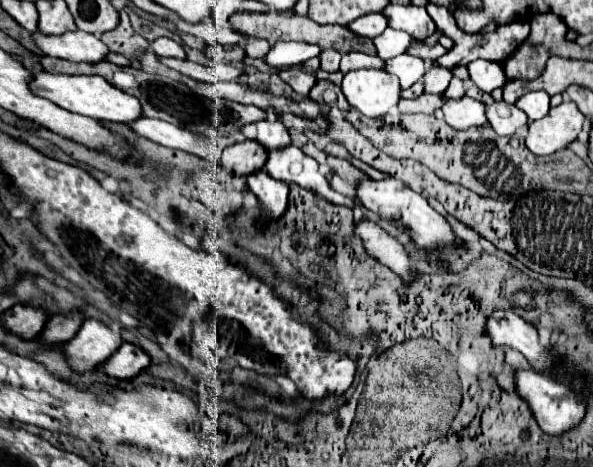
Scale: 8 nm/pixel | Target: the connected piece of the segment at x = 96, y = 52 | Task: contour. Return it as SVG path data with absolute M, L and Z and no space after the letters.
M68 31L64 35L42 35L42 33L34 33L32 35L36 45L50 57L58 57L58 59L68 59L68 61L86 61L86 63L98 63L104 61L108 55L108 47L90 33L84 31Z

